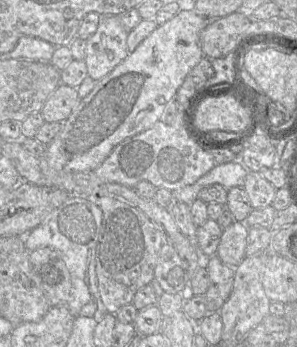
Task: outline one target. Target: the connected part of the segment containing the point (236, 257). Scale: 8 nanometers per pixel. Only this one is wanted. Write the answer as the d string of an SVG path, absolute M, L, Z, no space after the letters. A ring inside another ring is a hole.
M238 221L223 229L216 256L224 264L235 269L245 258L248 230L244 222Z

